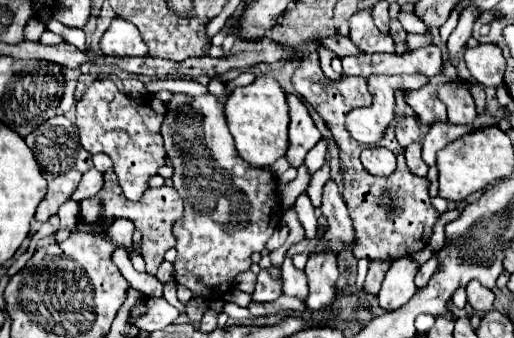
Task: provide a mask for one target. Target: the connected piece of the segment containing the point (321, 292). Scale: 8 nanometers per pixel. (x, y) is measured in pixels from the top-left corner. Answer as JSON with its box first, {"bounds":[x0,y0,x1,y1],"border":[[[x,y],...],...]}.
{"bounds":[306,255,340,311],"border":[[[310,255],[306,263],[306,275],[310,285],[306,307],[318,311],[332,305],[336,299],[336,281],[340,277],[336,255]]]}

